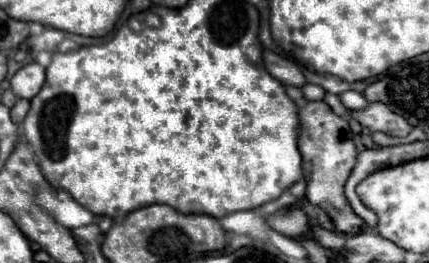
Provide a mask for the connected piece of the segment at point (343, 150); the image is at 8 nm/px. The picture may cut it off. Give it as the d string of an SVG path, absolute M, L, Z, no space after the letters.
M323 100L307 102L299 108L299 138L297 148L303 156L303 176L307 180L307 200L327 210L333 218L335 226L343 234L359 234L365 230L365 222L351 210L345 194L343 184L351 174L351 168L357 162L357 148L353 144L353 134L349 128L347 118L337 116Z

